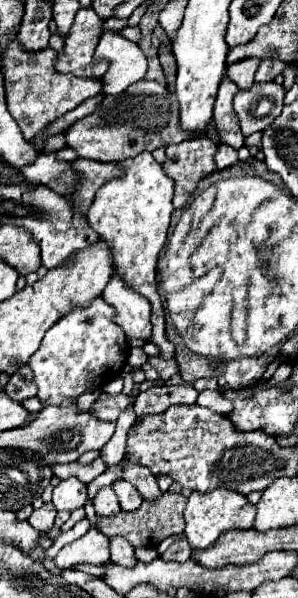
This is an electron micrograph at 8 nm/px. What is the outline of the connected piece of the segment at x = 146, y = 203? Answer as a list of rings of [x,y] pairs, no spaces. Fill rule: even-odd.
[[[141,153],[117,165],[125,171],[125,177],[113,179],[97,191],[93,205],[89,207],[87,219],[89,219],[89,225],[109,245],[117,273],[137,293],[149,299],[153,307],[153,313],[151,313],[153,331],[151,331],[149,341],[157,345],[161,359],[173,359],[175,345],[165,335],[165,313],[163,313],[163,303],[157,291],[157,259],[165,245],[169,221],[173,213],[173,205],[171,205],[173,179],[165,175],[163,165],[159,165],[151,153]]]

